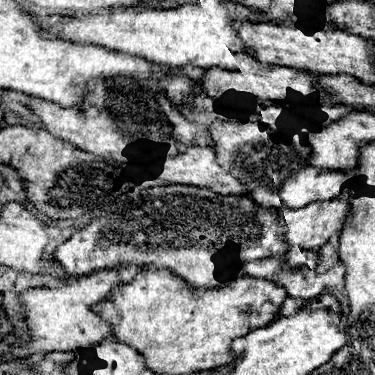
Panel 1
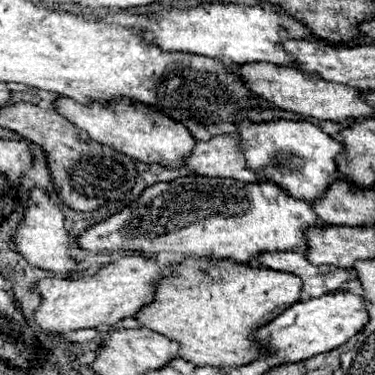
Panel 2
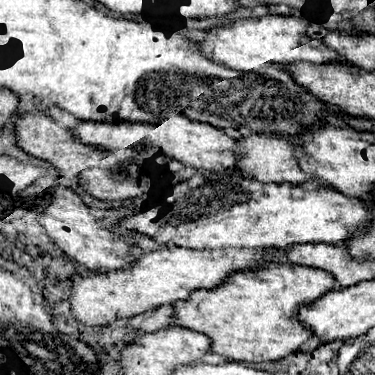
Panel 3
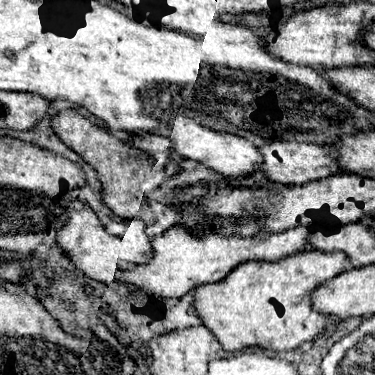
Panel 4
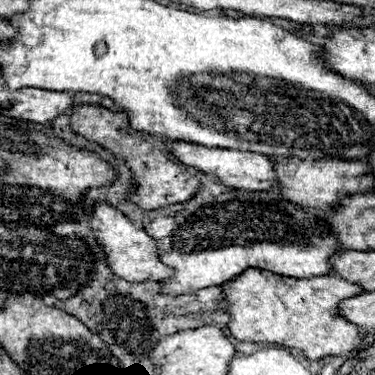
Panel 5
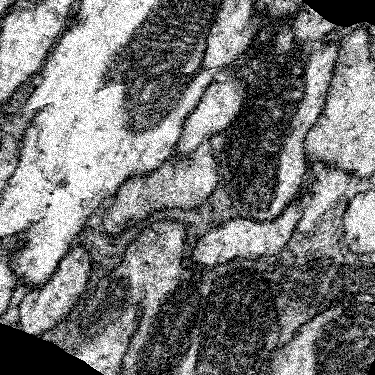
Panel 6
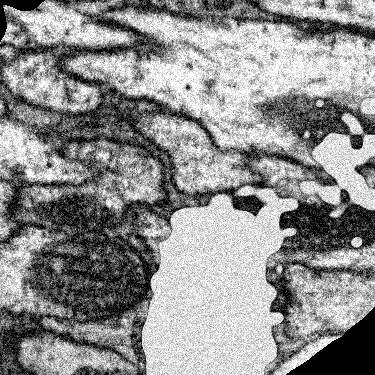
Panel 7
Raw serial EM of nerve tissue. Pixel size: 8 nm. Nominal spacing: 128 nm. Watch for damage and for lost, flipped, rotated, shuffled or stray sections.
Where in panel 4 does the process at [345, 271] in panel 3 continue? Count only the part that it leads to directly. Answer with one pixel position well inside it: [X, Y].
[362, 248]

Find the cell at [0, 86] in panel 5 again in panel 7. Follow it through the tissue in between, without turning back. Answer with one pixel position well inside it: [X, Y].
[36, 78]

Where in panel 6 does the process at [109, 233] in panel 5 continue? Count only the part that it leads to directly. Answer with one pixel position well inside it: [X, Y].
[241, 238]

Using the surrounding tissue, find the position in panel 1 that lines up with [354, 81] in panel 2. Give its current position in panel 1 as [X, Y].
[355, 69]

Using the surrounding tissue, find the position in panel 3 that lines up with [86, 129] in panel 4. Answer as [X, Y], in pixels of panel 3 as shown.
[73, 128]

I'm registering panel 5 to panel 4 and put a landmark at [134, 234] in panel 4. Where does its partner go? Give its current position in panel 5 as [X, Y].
[129, 249]

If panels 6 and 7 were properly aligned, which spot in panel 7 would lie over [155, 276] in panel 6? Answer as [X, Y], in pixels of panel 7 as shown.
[84, 180]

